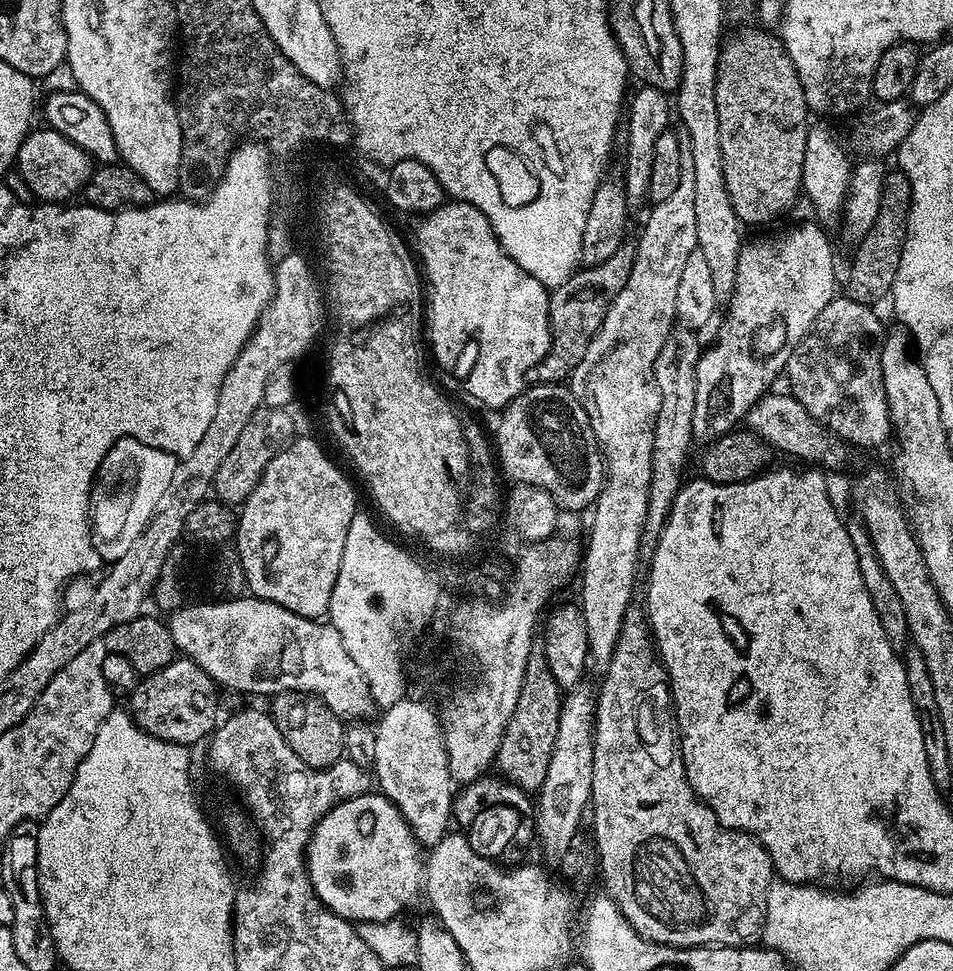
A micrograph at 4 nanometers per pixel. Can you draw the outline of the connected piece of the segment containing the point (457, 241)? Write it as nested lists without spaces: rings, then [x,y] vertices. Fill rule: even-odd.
[[[452,198],[421,220],[424,221],[416,232],[416,244],[424,259],[423,275],[426,280],[428,275],[432,283],[432,305],[426,308],[426,328],[436,328],[436,345],[430,348],[431,355],[440,352],[440,336],[444,336],[456,352],[460,352],[460,344],[465,344],[468,336],[476,336],[484,352],[520,352],[520,360],[538,363],[550,350],[552,341],[552,328],[548,325],[549,289],[509,258],[492,231],[488,215],[474,205]]]

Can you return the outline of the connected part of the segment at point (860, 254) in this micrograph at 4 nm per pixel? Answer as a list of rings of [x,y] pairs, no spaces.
[[[899,170],[885,171],[882,182],[882,206],[878,206],[878,218],[874,218],[874,226],[870,226],[868,233],[855,245],[856,253],[853,254],[852,265],[848,268],[848,289],[846,289],[848,299],[856,300],[859,304],[872,306],[875,305],[875,300],[880,300],[883,296],[885,299],[891,293],[892,283],[896,281],[898,274],[898,262],[902,258],[902,246],[908,229],[908,215],[911,205],[910,178],[906,178],[906,174]]]

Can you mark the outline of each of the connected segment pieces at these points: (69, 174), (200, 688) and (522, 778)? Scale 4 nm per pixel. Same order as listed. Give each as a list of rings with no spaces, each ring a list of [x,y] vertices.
[[[51,130],[44,132],[29,131],[20,145],[15,163],[20,164],[20,176],[24,184],[36,195],[40,202],[68,202],[72,195],[83,193],[84,185],[91,178],[94,171],[94,161],[87,152],[84,152],[74,142],[67,140],[62,134]]]
[[[177,658],[162,670],[143,677],[130,694],[133,722],[146,734],[171,744],[193,746],[200,739],[211,737],[218,724],[216,718],[216,691],[207,670],[201,664],[187,658]]]
[[[533,643],[526,674],[523,675],[522,691],[504,732],[496,763],[497,770],[500,770],[507,783],[529,794],[537,793],[546,778],[558,735],[563,697],[562,689],[550,670],[543,643]]]

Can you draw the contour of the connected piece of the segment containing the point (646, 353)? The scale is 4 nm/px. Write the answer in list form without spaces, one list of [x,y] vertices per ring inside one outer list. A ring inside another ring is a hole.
[[[686,166],[682,170],[678,190],[674,190],[674,194],[666,198],[666,202],[651,205],[652,213],[640,232],[640,240],[635,241],[636,257],[630,270],[630,278],[626,278],[626,286],[619,288],[613,295],[606,318],[586,350],[586,358],[578,362],[570,377],[572,392],[580,399],[580,404],[592,419],[592,429],[597,442],[600,443],[600,451],[604,454],[606,469],[604,489],[600,491],[594,505],[596,517],[592,520],[592,533],[588,536],[588,544],[586,540],[586,553],[582,558],[584,577],[580,580],[578,605],[584,614],[586,628],[592,628],[592,624],[608,624],[608,628],[612,628],[612,624],[616,624],[616,628],[622,630],[626,610],[633,603],[636,563],[641,563],[642,560],[640,539],[644,533],[650,498],[654,426],[660,405],[660,395],[656,389],[656,360],[660,357],[666,338],[677,323],[678,278],[682,278],[686,258],[690,258],[690,254],[697,251],[694,196],[695,172],[690,166]]]

